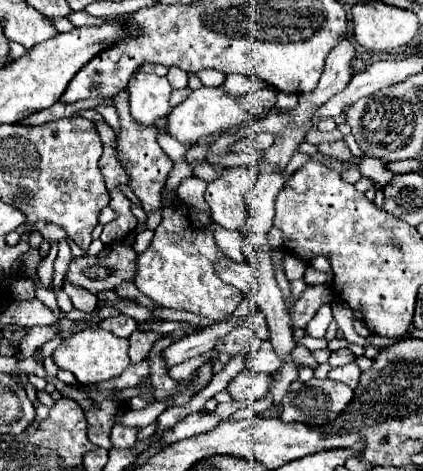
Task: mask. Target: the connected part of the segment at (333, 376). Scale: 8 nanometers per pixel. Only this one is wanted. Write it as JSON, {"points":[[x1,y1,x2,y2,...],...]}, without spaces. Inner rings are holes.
{"points":[[350,362,350,364,346,364,346,366,340,366,340,368,332,368,332,370,328,372,328,378,330,378,330,380,344,382,344,384,350,386,350,388,356,388,358,376,360,376,360,370,358,370,358,366,356,366,354,362]]}

